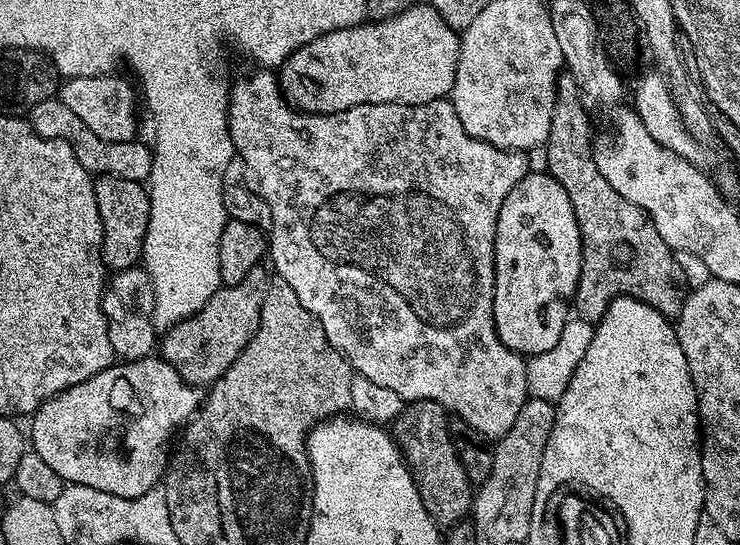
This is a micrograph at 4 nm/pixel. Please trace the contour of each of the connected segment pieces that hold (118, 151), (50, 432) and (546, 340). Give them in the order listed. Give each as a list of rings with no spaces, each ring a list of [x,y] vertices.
[[[58,98],[40,102],[26,113],[26,119],[32,128],[42,137],[51,140],[66,142],[74,150],[74,158],[82,162],[82,166],[90,174],[96,176],[117,176],[118,178],[130,178],[141,182],[147,181],[152,169],[153,149],[144,144],[139,144],[139,139],[133,138],[126,142],[110,142],[98,138],[70,106],[66,106]]]
[[[159,355],[143,356],[141,360],[126,360],[123,362],[113,362],[109,368],[102,370],[98,374],[94,374],[90,378],[86,378],[86,382],[78,382],[78,386],[70,386],[66,390],[62,390],[58,395],[51,398],[31,413],[32,432],[30,428],[30,448],[31,451],[37,452],[39,456],[45,458],[53,458],[52,456],[60,456],[60,464],[58,463],[58,471],[60,477],[69,485],[81,484],[82,486],[90,486],[96,490],[105,491],[106,494],[117,495],[124,499],[138,498],[150,490],[151,487],[159,485],[164,479],[164,474],[170,459],[170,448],[168,452],[168,443],[187,425],[188,421],[196,415],[202,403],[202,392],[199,387],[187,384],[178,374],[178,370],[174,370],[174,366],[170,366],[168,361]]]
[[[529,172],[506,194],[502,210],[498,210],[498,226],[494,238],[494,266],[496,285],[494,286],[494,322],[501,342],[510,350],[525,358],[546,354],[558,343],[562,326],[570,318],[578,278],[582,274],[582,238],[570,194],[553,176],[547,172]]]

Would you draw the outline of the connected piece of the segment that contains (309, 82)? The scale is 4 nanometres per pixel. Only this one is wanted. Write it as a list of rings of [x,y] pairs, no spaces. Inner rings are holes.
[[[414,2],[409,8],[394,14],[390,18],[367,22],[368,24],[364,23],[357,23],[351,28],[337,28],[330,34],[322,34],[318,38],[314,38],[314,42],[306,42],[306,46],[294,50],[294,54],[290,54],[285,58],[284,63],[278,69],[278,79],[280,91],[291,107],[302,112],[341,112],[363,104],[429,104],[435,100],[443,100],[451,93],[454,86],[454,74],[458,70],[460,36],[457,29],[451,28],[440,17],[439,10],[432,7],[431,3],[424,2],[424,4],[420,4],[420,2]]]

